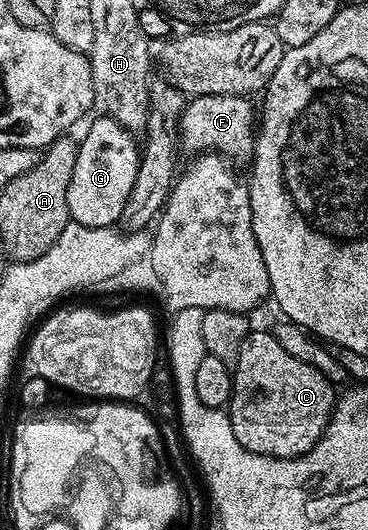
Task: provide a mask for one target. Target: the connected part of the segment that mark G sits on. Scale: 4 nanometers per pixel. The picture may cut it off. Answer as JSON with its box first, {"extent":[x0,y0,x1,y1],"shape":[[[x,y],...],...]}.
{"extent":[67,115,141,229],"shape":[[[101,115],[98,121],[90,123],[85,138],[80,138],[77,146],[75,171],[71,171],[71,183],[67,187],[67,207],[72,224],[108,229],[120,222],[141,162],[139,141],[137,145],[133,137],[136,136],[130,130],[108,115]]]}

